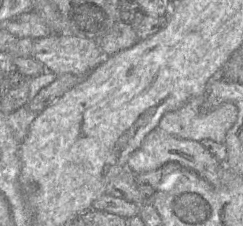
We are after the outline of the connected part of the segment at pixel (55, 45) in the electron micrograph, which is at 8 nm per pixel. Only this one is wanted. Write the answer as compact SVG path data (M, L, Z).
M69 33L34 39L31 56L57 76L67 73L87 76L106 57L96 39Z

